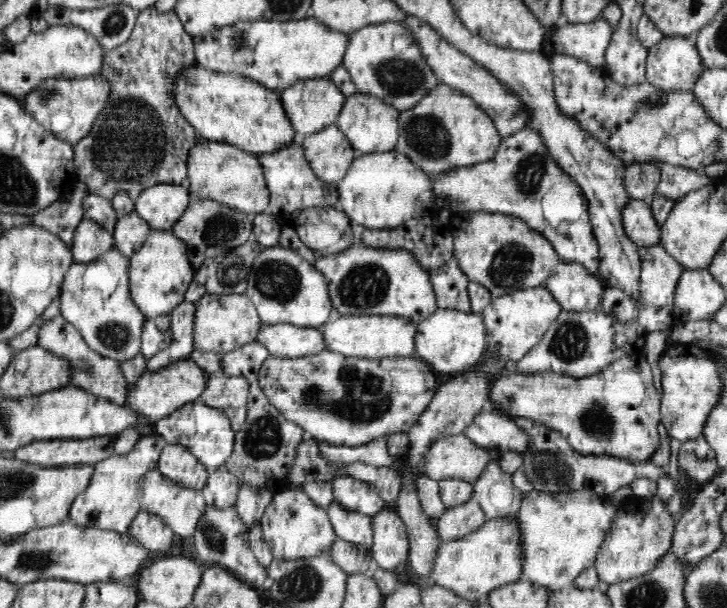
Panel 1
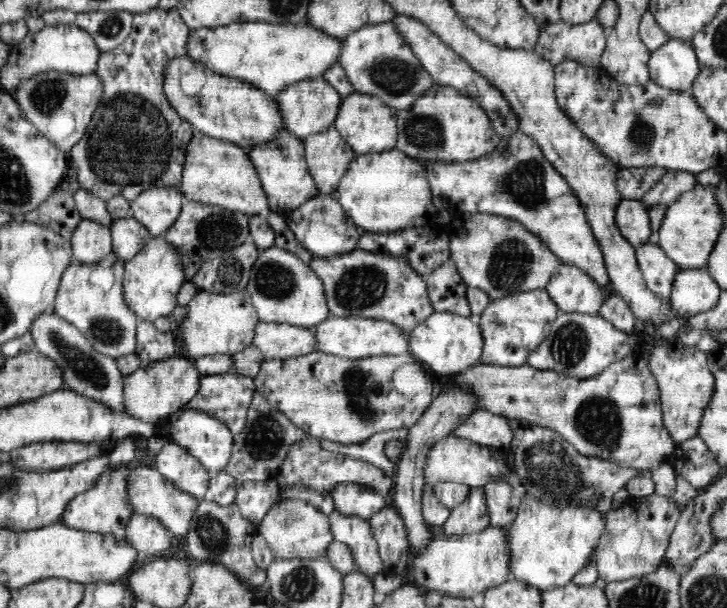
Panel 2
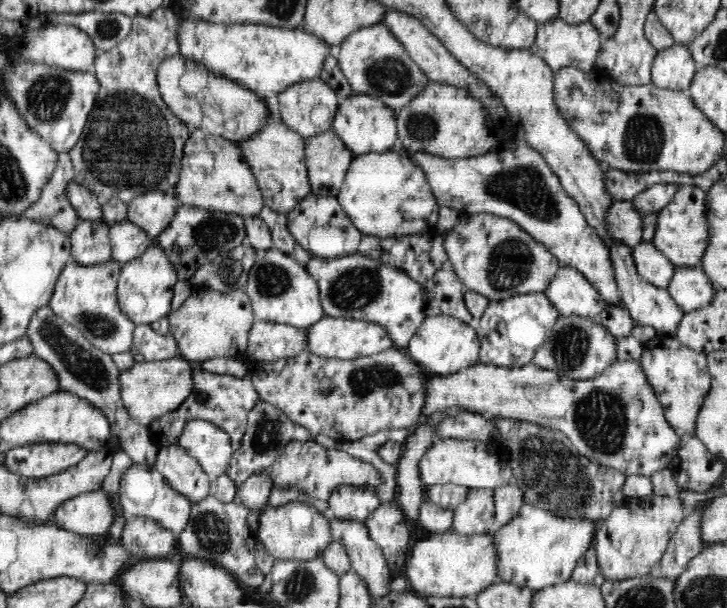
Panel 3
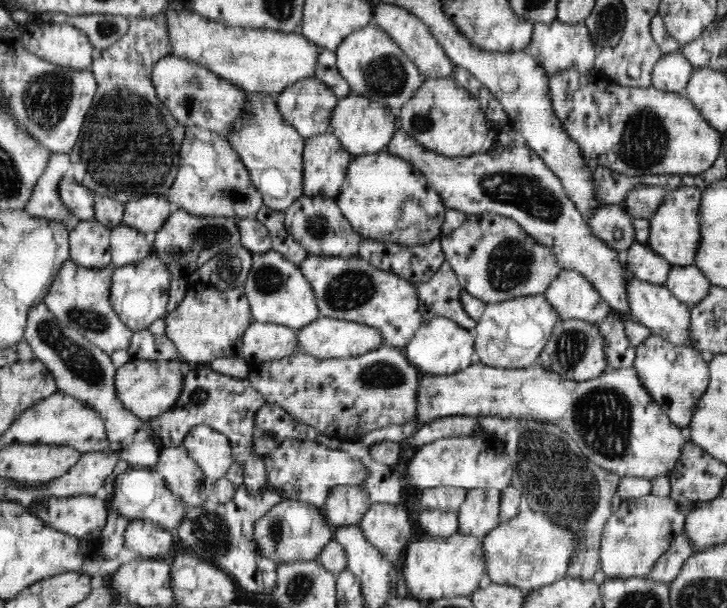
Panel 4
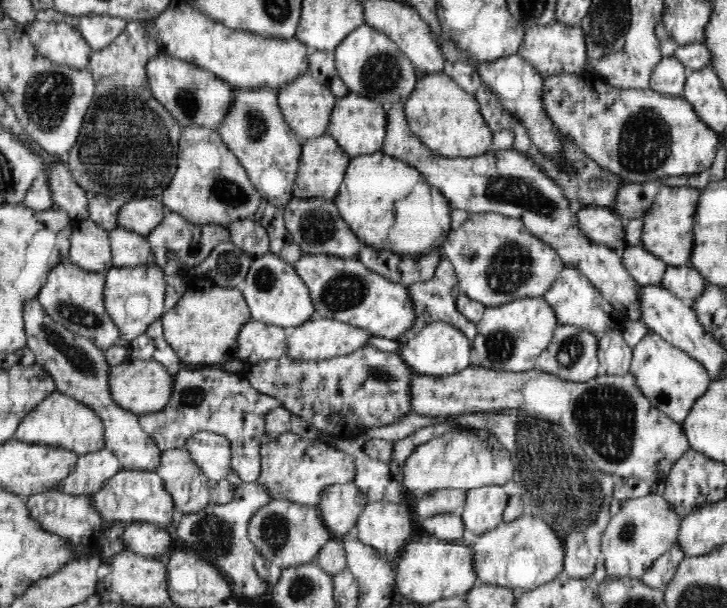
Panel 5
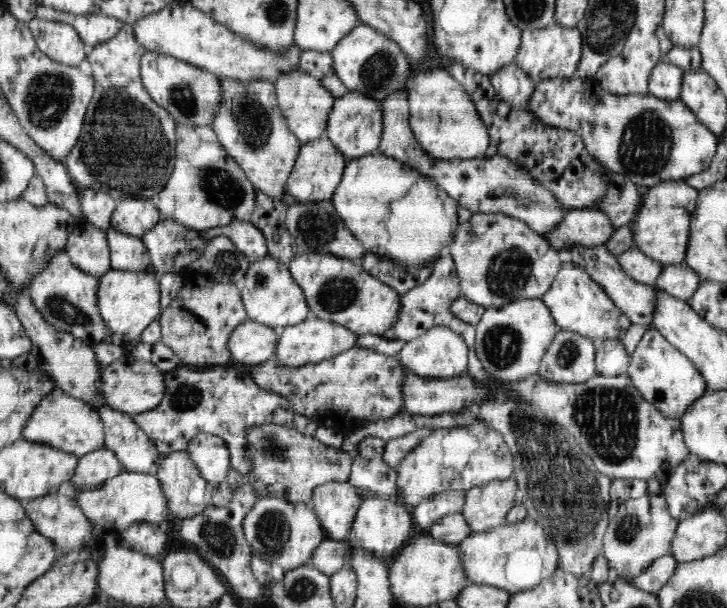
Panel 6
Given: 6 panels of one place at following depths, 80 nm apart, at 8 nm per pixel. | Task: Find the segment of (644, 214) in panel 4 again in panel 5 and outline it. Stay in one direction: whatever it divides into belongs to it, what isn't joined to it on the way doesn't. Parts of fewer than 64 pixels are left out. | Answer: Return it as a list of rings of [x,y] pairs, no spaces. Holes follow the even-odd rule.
[[[624,182],[617,188],[610,207],[614,209],[616,215],[625,220],[641,219],[652,205],[653,197],[656,196],[659,187],[660,184],[657,182]]]

